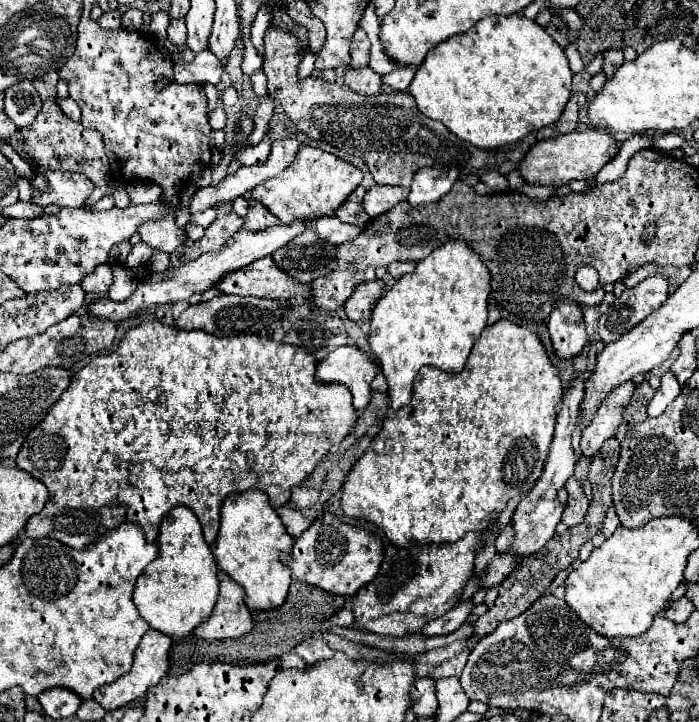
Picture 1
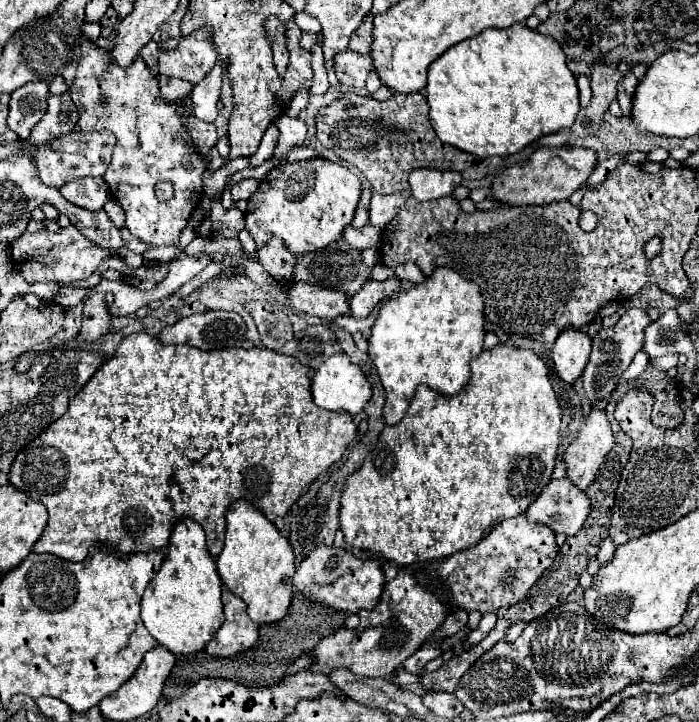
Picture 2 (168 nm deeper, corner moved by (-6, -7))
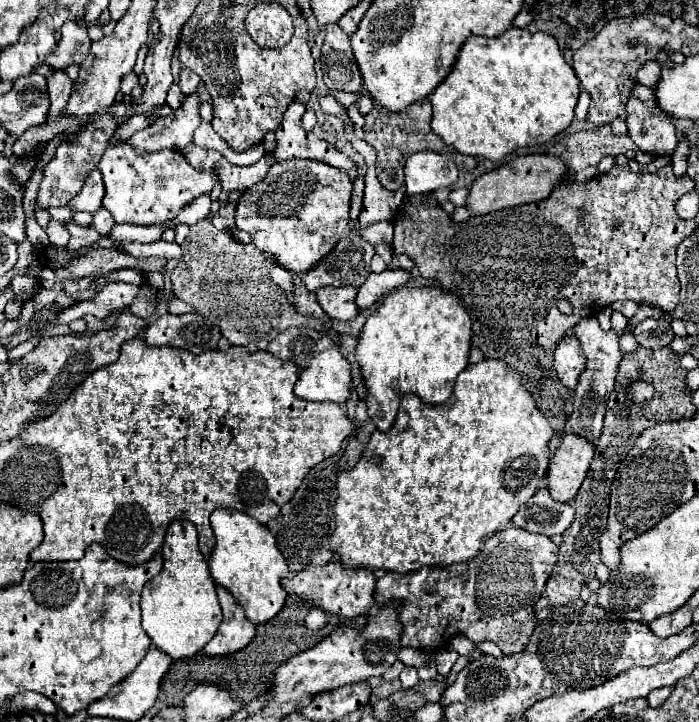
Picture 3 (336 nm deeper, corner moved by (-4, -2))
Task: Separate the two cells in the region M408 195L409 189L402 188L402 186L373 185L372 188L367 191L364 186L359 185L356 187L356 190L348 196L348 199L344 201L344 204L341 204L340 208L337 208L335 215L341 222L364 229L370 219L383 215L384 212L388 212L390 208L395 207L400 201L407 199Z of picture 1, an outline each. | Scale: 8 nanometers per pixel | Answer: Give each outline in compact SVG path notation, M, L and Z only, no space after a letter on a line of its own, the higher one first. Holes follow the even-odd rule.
M359 185L356 187L356 190L344 201L344 204L341 204L340 208L337 208L335 212L336 218L339 218L341 222L345 222L346 224L364 229L371 219L366 215L363 208L366 191L364 186Z
M373 185L366 191L363 208L371 219L383 215L400 201L407 199L409 189L402 186Z

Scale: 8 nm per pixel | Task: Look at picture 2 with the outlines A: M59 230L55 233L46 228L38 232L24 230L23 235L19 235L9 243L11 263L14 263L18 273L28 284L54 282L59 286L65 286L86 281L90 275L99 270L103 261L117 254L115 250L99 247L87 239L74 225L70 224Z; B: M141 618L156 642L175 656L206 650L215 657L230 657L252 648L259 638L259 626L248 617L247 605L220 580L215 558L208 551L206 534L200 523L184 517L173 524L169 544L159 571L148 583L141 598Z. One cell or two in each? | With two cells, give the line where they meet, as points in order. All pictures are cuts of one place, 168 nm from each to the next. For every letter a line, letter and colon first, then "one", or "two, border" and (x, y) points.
A: one
B: two, border (223, 584), (220, 597), (224, 618), (205, 645), (205, 649)

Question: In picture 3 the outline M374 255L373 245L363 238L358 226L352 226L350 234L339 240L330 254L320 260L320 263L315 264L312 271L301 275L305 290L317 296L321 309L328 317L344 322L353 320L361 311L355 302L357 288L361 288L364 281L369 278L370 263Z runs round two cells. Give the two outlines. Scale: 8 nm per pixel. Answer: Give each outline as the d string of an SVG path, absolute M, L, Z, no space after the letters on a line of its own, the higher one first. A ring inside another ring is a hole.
M352 226L350 234L343 240L339 240L330 254L320 260L320 263L315 264L315 268L312 268L312 271L301 275L305 290L315 294L320 288L326 286L361 288L371 273L370 263L374 255L373 245L370 245L370 243L363 238L358 226Z
M322 287L316 291L318 303L324 313L336 320L353 320L361 311L356 302L357 289L342 287Z

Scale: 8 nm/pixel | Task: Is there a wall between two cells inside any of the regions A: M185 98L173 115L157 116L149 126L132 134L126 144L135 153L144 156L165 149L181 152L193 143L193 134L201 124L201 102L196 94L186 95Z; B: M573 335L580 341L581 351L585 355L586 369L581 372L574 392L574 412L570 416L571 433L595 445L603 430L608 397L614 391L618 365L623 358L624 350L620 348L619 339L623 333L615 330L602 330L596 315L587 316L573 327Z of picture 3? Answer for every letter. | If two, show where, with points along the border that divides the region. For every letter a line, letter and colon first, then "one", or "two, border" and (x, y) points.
A: one
B: one

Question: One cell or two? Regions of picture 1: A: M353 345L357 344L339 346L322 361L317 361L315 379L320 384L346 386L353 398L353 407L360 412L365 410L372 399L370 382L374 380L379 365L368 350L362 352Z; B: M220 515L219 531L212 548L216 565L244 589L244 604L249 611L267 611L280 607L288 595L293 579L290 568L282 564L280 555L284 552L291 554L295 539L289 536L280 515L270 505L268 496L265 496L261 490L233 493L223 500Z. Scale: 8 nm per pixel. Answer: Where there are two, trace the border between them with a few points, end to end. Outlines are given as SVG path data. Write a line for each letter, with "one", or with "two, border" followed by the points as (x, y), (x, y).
A: one
B: one

